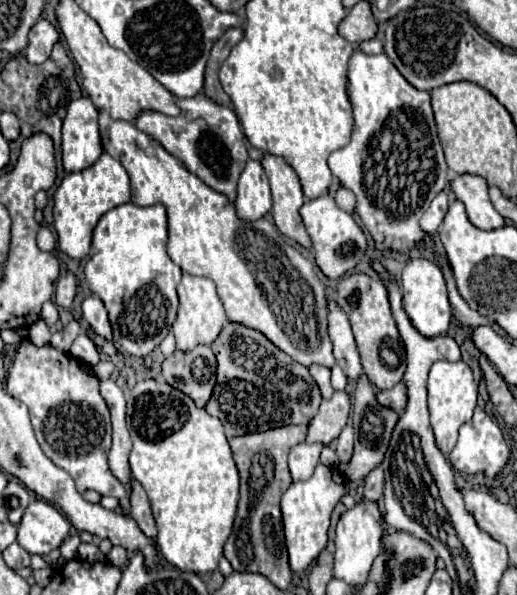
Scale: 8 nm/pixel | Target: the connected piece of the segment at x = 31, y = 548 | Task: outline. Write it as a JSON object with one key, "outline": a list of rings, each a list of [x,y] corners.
{"outline":[[[33,500],[17,530],[17,542],[29,554],[49,554],[53,548],[59,548],[71,530],[69,520],[49,502]]]}

